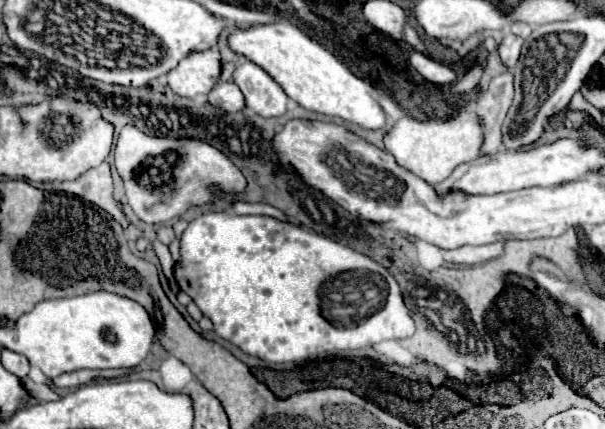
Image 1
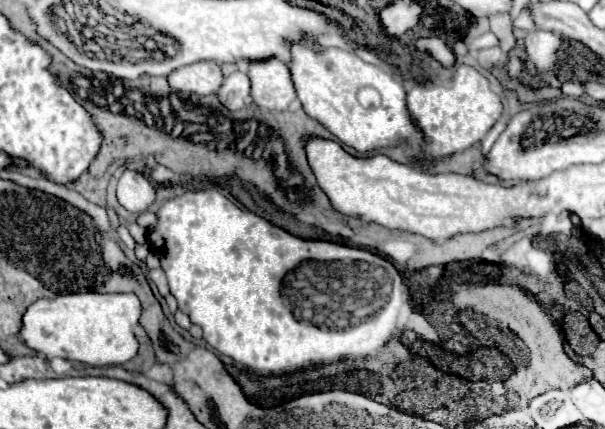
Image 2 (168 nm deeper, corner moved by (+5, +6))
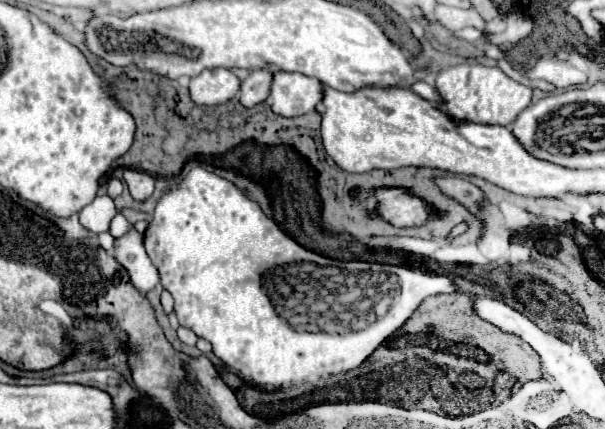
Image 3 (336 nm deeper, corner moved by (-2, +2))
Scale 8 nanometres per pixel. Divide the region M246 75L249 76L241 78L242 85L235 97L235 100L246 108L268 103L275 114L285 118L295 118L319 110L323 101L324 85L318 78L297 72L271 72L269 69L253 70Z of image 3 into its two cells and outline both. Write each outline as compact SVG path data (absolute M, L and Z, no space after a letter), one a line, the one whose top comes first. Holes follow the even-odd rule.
M257 69L247 72L247 78L241 78L242 85L235 100L246 108L256 107L266 103L271 91L274 72L269 69Z
M274 72L266 103L273 112L285 118L295 118L319 110L324 97L324 85L318 78L297 72Z

